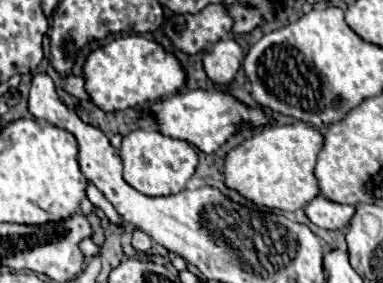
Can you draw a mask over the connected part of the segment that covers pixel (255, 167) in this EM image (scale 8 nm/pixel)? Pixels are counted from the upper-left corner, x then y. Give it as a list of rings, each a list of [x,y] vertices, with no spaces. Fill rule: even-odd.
[[[296,121],[292,125],[266,127],[228,153],[224,163],[226,185],[236,189],[252,203],[264,205],[268,209],[304,209],[310,199],[320,195],[318,181],[314,179],[314,163],[320,149],[322,133],[312,125]]]

